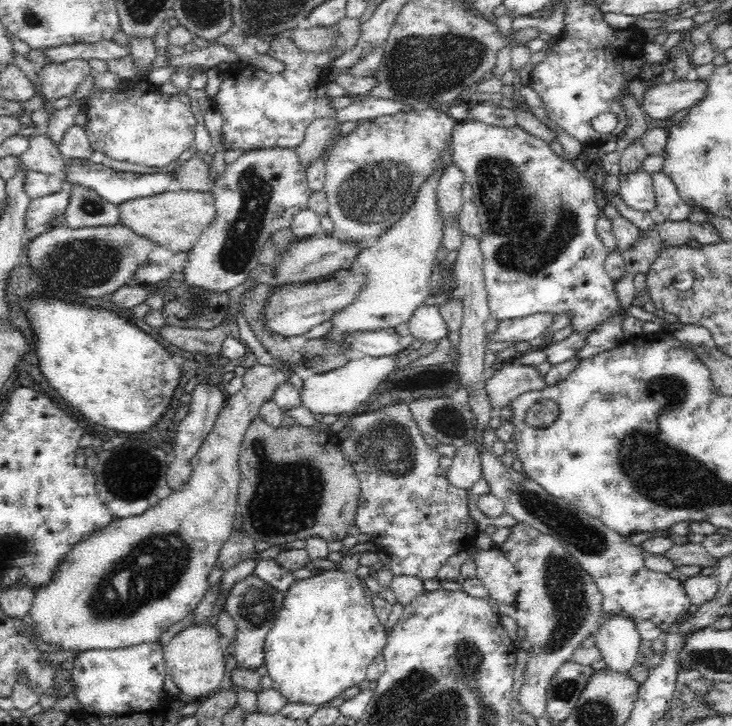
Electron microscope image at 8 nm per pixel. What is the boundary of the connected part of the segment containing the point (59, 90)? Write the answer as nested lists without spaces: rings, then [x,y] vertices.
[[[80,59],[54,62],[38,68],[41,92],[49,101],[70,96],[87,74],[95,73],[88,61]]]

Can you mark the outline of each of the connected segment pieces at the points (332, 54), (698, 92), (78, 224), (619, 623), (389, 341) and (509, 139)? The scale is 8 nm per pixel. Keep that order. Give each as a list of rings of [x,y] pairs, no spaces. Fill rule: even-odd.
[[[275,36],[267,54],[285,66],[278,77],[242,62],[220,70],[222,82],[212,105],[222,115],[225,149],[246,152],[296,148],[304,141],[308,126],[315,120],[337,117],[337,110],[330,105],[331,97],[326,91],[326,77],[330,71],[328,66],[343,52],[338,45],[329,51],[304,51],[290,37]]]
[[[693,75],[685,80],[674,78],[668,83],[658,81],[656,86],[645,90],[641,108],[645,115],[650,118],[656,120],[670,119],[680,110],[696,106],[706,96],[706,92],[708,92],[708,81],[696,78]]]
[[[68,185],[70,203],[64,215],[70,228],[86,228],[119,224],[114,204],[104,201],[96,192],[78,185]]]
[[[608,618],[594,638],[606,667],[623,674],[630,672],[630,668],[637,662],[638,650],[642,644],[642,638],[631,618]]]
[[[394,328],[372,330],[372,332],[354,332],[354,334],[344,336],[344,341],[350,343],[350,348],[360,350],[366,356],[374,358],[390,356],[390,354],[397,354],[403,350],[398,340],[400,340],[400,336],[394,331]]]
[[[464,121],[454,128],[450,146],[453,150],[452,163],[465,174],[465,182],[470,183],[474,190],[471,202],[477,207],[483,229],[480,246],[490,318],[501,321],[536,313],[552,313],[554,316],[570,313],[574,331],[592,332],[614,313],[624,311],[646,322],[658,322],[682,342],[698,346],[711,343],[713,336],[702,325],[665,324],[662,318],[640,306],[630,305],[628,310],[621,308],[614,281],[604,269],[609,253],[596,233],[596,222],[602,215],[600,187],[595,185],[591,174],[582,175],[572,162],[555,154],[548,143],[532,136],[519,125],[501,128]]]

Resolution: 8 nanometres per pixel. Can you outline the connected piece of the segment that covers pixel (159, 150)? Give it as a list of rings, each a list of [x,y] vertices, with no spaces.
[[[142,78],[122,80],[116,88],[99,90],[93,88],[83,104],[88,119],[83,127],[90,140],[91,149],[100,151],[108,160],[126,161],[140,166],[163,168],[176,161],[179,156],[194,146],[197,120],[190,106],[182,103],[178,95],[162,93],[158,85]]]

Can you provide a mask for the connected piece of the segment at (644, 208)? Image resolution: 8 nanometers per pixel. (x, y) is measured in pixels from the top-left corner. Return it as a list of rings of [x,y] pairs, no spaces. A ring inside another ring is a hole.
[[[643,172],[619,178],[620,196],[627,206],[642,212],[652,212],[656,207],[652,176]]]

